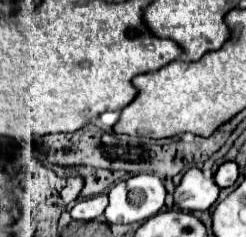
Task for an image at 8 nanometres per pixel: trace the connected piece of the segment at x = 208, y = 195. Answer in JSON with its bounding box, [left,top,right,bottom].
[174,168,220,212]

